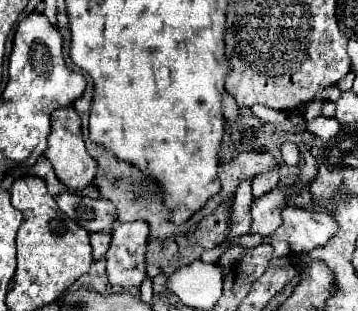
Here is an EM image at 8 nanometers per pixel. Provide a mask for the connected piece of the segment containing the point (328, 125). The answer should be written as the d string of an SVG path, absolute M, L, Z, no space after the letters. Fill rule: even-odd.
M319 116L319 118L313 118L313 120L305 122L305 132L309 132L309 134L321 138L323 142L327 142L329 138L333 138L337 134L339 126L341 124L335 118L323 118L323 116Z

